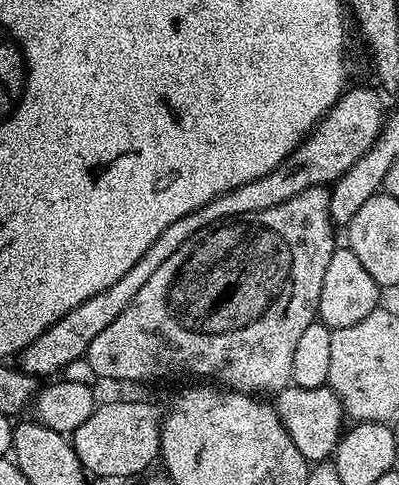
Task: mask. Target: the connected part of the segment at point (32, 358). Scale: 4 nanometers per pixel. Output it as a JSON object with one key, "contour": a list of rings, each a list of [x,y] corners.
{"contour":[[[358,86],[355,90],[347,89],[338,103],[321,118],[317,128],[281,164],[272,168],[268,176],[240,184],[240,188],[232,188],[232,192],[224,192],[208,204],[196,208],[196,212],[188,212],[188,216],[180,216],[180,220],[168,224],[168,228],[164,228],[164,232],[156,236],[152,248],[148,248],[148,252],[144,252],[144,256],[140,256],[140,260],[136,260],[136,264],[132,264],[132,268],[128,268],[128,272],[124,272],[124,276],[120,276],[120,280],[116,280],[112,288],[84,300],[84,304],[76,304],[76,308],[72,308],[68,316],[56,320],[56,324],[52,324],[43,334],[36,336],[32,344],[24,347],[16,358],[20,369],[25,374],[35,376],[57,375],[66,366],[74,366],[77,358],[78,361],[85,359],[88,344],[92,344],[99,332],[104,332],[104,328],[108,328],[108,324],[112,324],[112,320],[116,320],[116,316],[120,316],[120,312],[124,312],[124,308],[132,304],[136,292],[144,288],[144,283],[152,276],[152,272],[156,272],[156,268],[160,268],[160,264],[164,264],[164,260],[168,260],[168,256],[172,256],[172,252],[176,252],[180,244],[192,240],[196,232],[216,226],[228,218],[242,218],[245,214],[264,212],[264,208],[276,208],[276,204],[284,204],[284,200],[292,200],[292,196],[300,196],[300,192],[308,188],[329,187],[337,178],[344,176],[344,172],[348,172],[348,168],[352,168],[352,164],[356,164],[356,160],[360,160],[360,156],[364,156],[368,148],[372,148],[382,131],[383,95],[375,90],[369,90],[366,86]]]}

